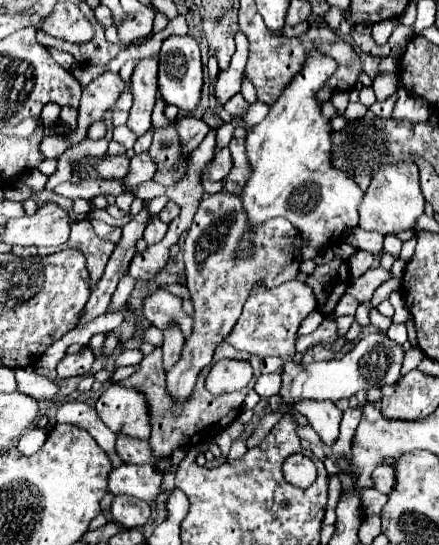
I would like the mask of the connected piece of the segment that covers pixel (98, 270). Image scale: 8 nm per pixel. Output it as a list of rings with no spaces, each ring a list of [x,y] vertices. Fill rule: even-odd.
[[[76,222],[72,224],[70,232],[70,248],[80,250],[86,256],[86,266],[90,272],[90,278],[96,282],[104,274],[104,266],[114,252],[116,244],[102,240],[94,234],[90,222]]]

